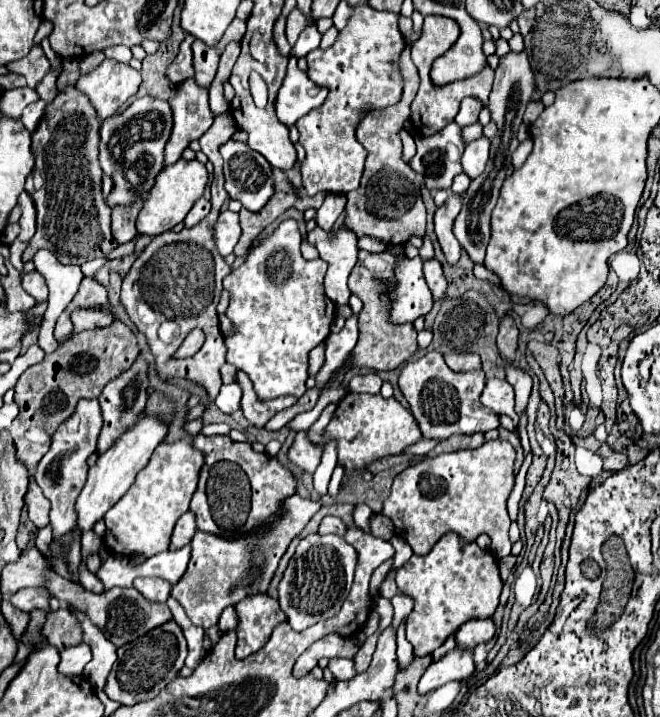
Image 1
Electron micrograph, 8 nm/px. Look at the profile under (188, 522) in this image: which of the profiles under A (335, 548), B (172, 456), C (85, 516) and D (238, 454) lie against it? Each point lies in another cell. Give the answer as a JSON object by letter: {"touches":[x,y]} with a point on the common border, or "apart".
{"A":"apart","B":{"touches":[174,527]},"C":"apart","D":{"touches":[194,519]}}

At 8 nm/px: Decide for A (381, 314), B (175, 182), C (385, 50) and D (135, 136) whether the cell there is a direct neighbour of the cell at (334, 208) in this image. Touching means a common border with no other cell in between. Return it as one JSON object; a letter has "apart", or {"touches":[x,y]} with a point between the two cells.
{"A":"apart","B":"apart","C":{"touches":[336,192]},"D":"apart"}

